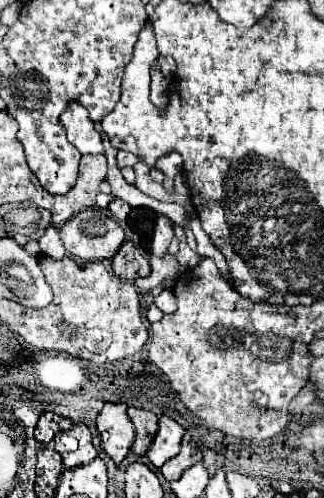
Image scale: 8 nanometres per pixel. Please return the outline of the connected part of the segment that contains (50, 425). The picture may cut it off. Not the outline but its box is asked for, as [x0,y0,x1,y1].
[35,413,73,447]

